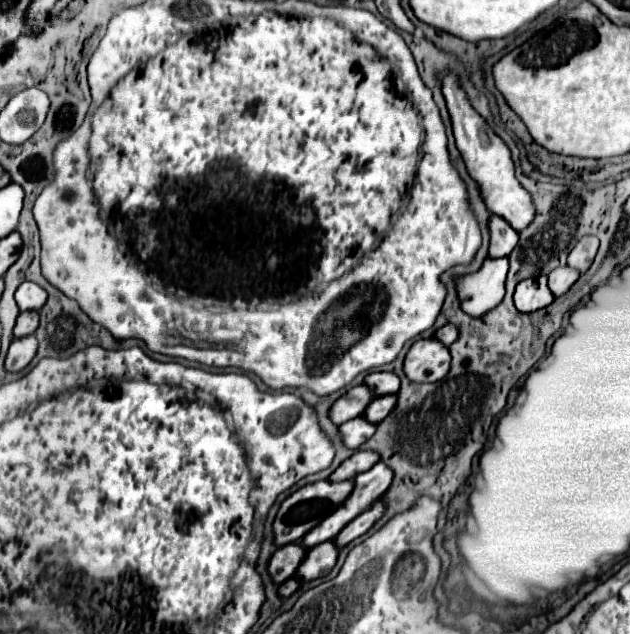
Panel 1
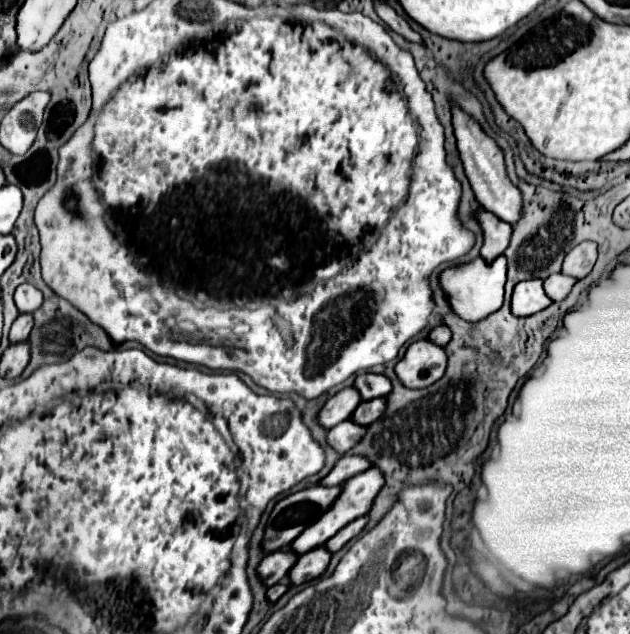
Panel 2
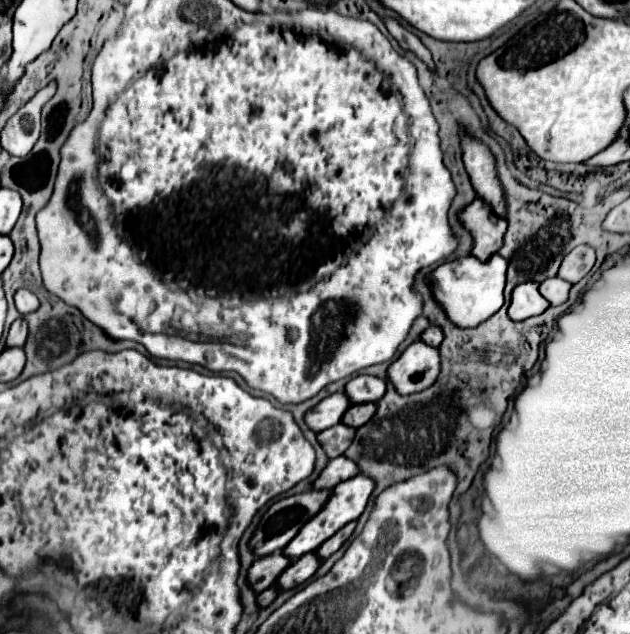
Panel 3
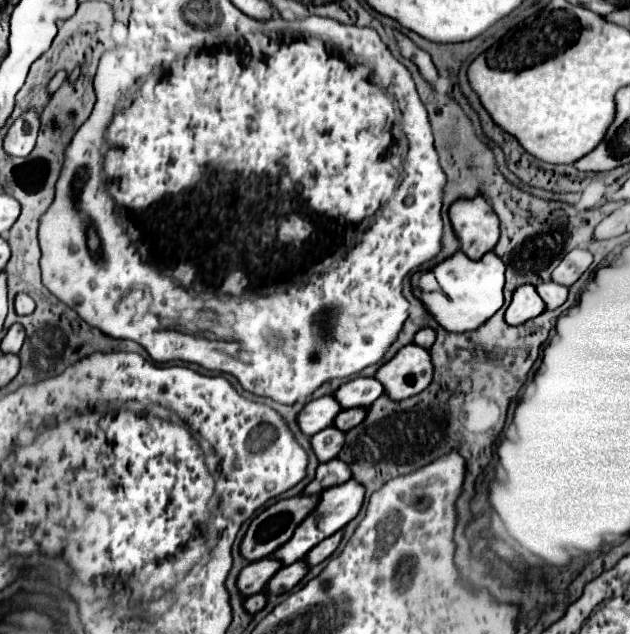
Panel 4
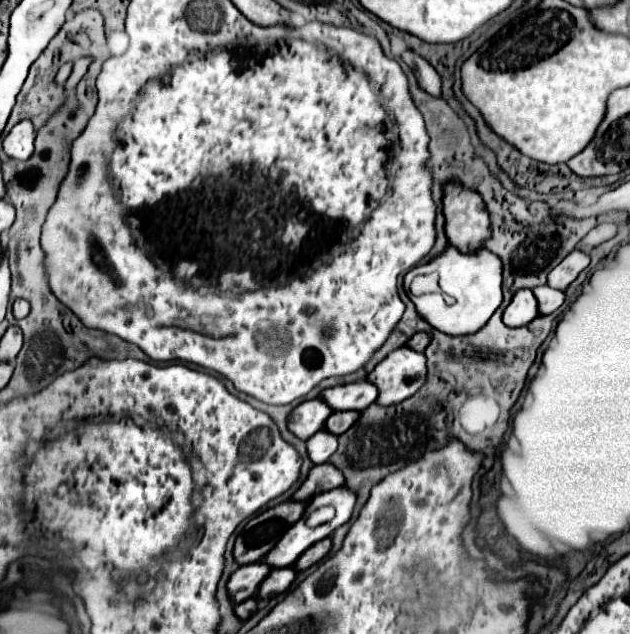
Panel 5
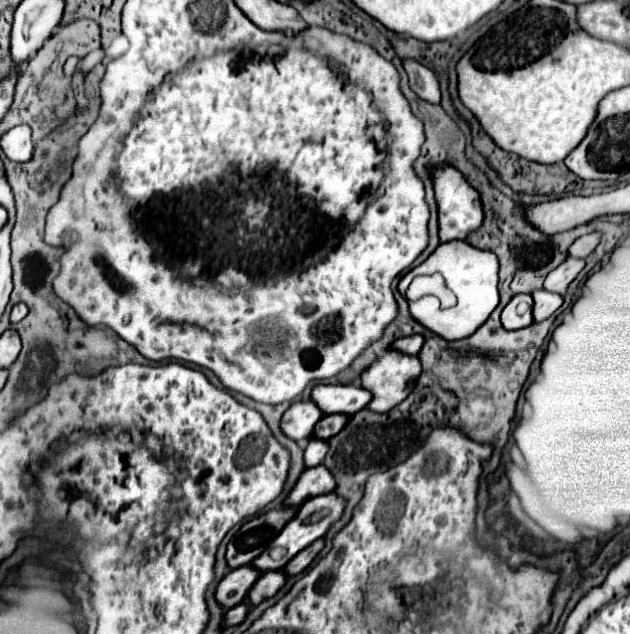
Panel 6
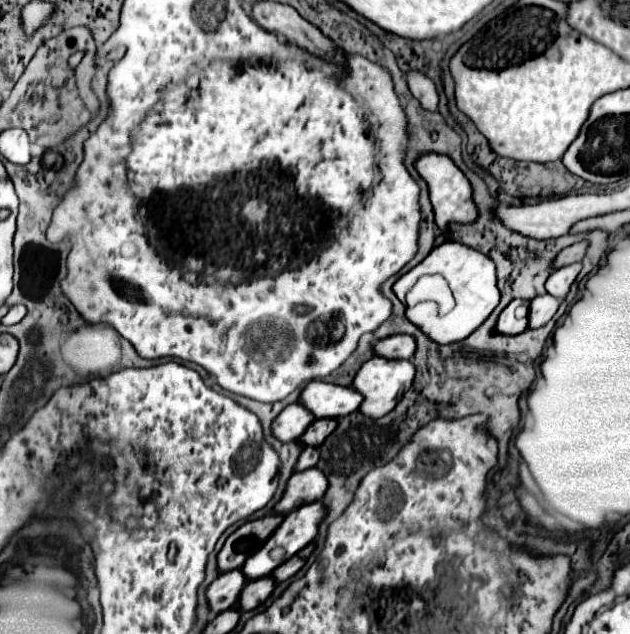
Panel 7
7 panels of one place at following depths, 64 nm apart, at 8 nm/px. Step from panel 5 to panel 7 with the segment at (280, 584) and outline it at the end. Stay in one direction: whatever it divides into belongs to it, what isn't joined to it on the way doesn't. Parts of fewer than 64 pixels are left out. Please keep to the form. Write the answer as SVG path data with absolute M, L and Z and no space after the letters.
M264 576L258 580L250 580L244 586L244 592L240 594L240 610L254 610L258 604L262 604L272 590L276 588L276 580L272 576Z

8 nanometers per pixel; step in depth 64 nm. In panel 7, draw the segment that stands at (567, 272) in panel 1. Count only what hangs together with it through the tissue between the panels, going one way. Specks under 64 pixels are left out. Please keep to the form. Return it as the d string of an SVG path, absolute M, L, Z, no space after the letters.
M544 294L544 296L536 296L532 302L530 302L530 324L528 328L540 328L544 326L558 310L560 306L560 300L550 296L550 294Z

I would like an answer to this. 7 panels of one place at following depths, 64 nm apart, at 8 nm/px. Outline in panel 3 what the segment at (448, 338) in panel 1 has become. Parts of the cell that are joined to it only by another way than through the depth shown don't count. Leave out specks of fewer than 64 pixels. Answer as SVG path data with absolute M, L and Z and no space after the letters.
M430 326L430 328L422 334L422 342L430 344L430 346L436 346L436 348L442 344L442 340L444 340L444 332L442 332L442 328L438 328L438 326Z

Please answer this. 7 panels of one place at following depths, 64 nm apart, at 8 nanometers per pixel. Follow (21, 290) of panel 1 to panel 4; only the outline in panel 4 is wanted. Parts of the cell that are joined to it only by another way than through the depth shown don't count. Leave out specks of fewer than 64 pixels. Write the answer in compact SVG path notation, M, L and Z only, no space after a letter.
M20 292L16 296L14 304L16 304L16 314L32 314L34 308L36 308L36 302L28 294L24 294L24 292Z

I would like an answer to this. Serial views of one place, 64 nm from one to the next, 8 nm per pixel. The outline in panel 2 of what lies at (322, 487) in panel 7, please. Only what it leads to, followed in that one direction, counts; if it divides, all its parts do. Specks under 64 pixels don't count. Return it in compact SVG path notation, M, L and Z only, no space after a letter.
M344 456L336 462L336 466L332 468L332 472L320 482L324 486L336 486L336 484L344 484L346 480L350 480L352 476L368 470L372 466L372 462L366 456Z

